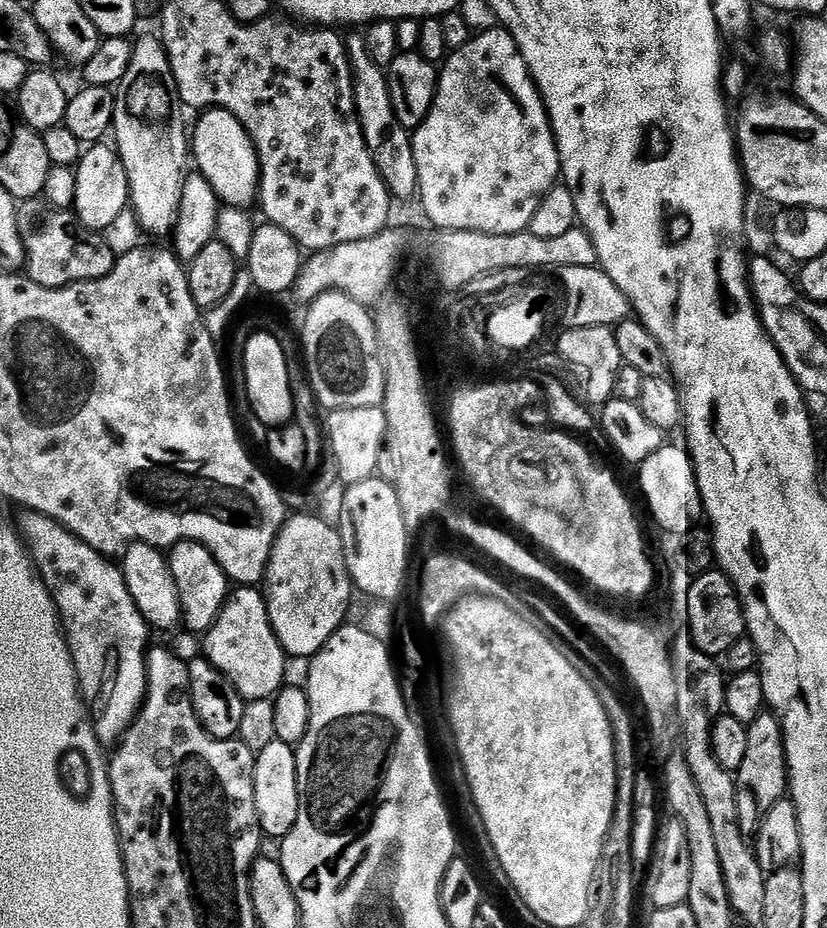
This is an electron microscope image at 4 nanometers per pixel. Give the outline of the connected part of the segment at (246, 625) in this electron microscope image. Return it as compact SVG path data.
M240 586L229 595L214 626L203 637L202 652L215 668L222 670L222 674L230 678L230 682L245 702L272 700L276 693L285 687L286 653L270 626L268 602L259 587Z

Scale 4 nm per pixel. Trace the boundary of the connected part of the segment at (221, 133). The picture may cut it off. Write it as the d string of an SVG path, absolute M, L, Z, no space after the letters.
M211 107L207 109L198 120L195 128L193 125L190 136L190 148L192 151L193 163L197 164L199 175L207 179L217 199L227 207L245 209L247 205L257 199L259 193L260 162L257 158L256 149L248 132L240 122L225 108Z

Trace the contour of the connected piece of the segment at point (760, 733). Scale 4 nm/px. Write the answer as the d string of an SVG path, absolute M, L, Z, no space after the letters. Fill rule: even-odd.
M771 711L761 712L757 720L748 725L746 758L742 758L742 766L734 775L741 825L759 825L762 813L770 811L776 803L785 799L790 788L790 781L788 760L784 757L784 734L781 721Z

